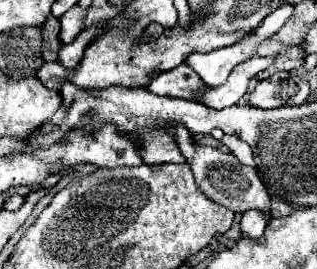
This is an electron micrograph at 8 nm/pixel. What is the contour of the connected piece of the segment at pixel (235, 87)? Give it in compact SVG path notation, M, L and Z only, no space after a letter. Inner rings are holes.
M253 57L251 61L237 65L223 85L211 87L203 83L203 89L195 93L195 101L213 109L231 107L235 105L235 101L239 101L245 95L251 77L255 77L259 71L265 71L271 63L273 57Z

